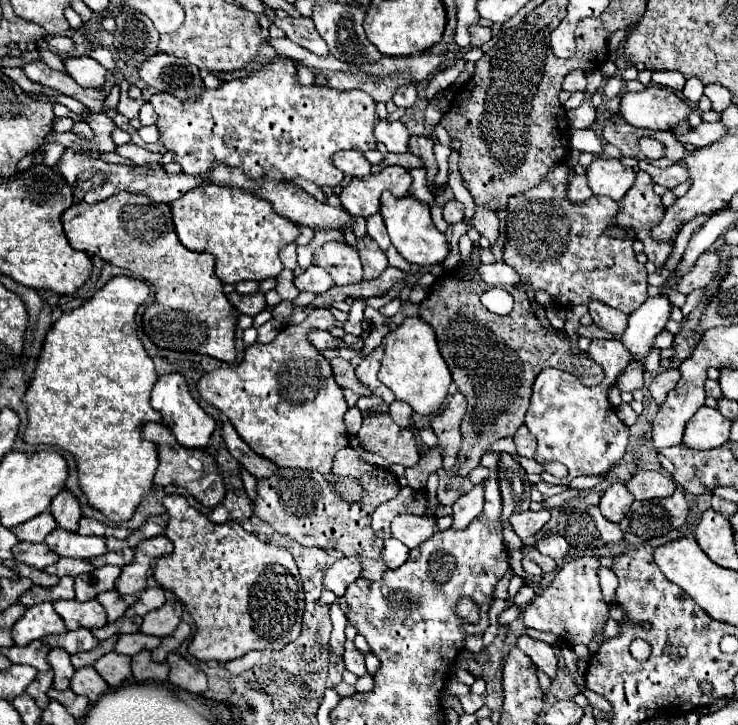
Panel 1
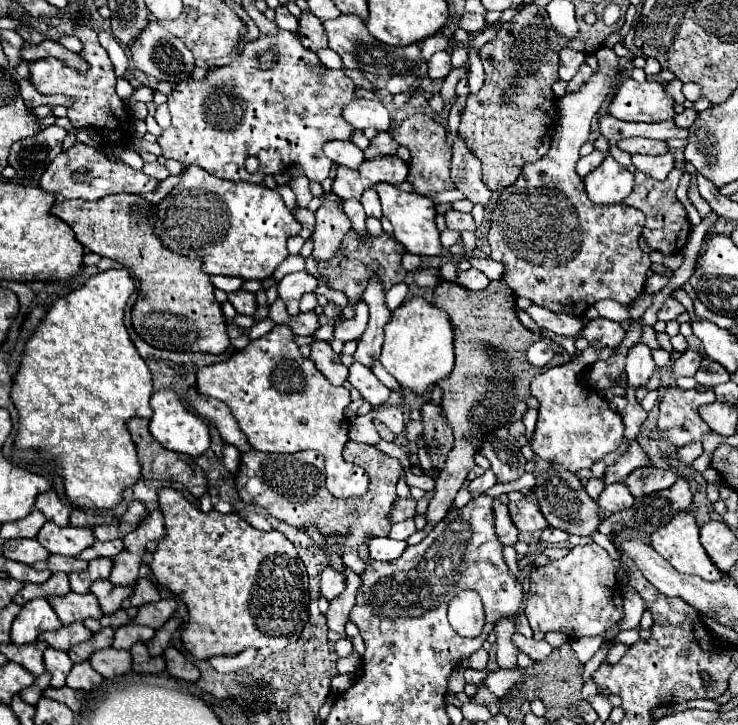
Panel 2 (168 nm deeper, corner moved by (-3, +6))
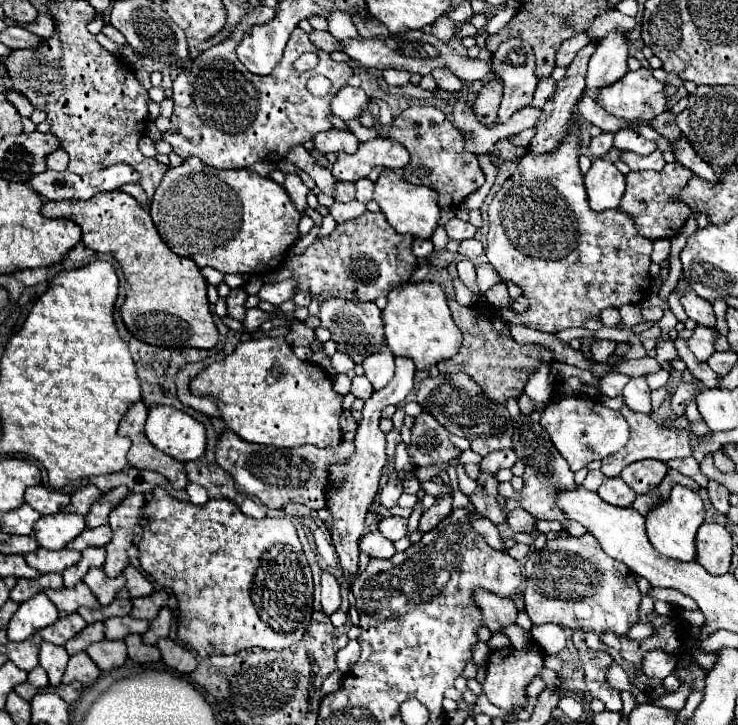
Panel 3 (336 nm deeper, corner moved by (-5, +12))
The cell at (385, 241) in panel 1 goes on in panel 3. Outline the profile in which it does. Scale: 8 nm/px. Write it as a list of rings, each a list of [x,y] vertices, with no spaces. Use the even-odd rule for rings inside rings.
[[[361,178],[361,180],[357,180],[355,182],[355,186],[357,186],[357,200],[359,202],[369,202],[369,200],[373,200],[373,182],[371,180],[367,180],[367,178]]]

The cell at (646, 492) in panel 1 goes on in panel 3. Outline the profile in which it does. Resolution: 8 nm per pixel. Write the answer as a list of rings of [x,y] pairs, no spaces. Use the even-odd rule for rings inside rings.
[[[639,460],[639,462],[629,464],[621,472],[621,478],[637,494],[645,494],[651,488],[655,488],[663,480],[665,474],[667,474],[667,464],[665,462],[659,462],[659,460]]]

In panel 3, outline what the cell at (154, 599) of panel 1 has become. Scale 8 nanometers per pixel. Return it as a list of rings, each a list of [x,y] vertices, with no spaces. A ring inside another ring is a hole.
[[[127,566],[125,570],[123,570],[123,576],[127,578],[127,584],[125,584],[125,588],[129,590],[129,594],[131,594],[131,598],[141,598],[141,596],[149,596],[151,592],[153,592],[153,586],[151,586],[151,582],[139,572],[139,570],[135,570],[133,566]]]

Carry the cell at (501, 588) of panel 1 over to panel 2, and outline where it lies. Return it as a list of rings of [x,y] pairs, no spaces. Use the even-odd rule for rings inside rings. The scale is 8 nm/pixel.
[[[505,546],[505,550],[503,550],[503,558],[505,558],[507,566],[509,566],[509,572],[517,578],[517,576],[519,576],[519,568],[517,568],[517,554],[515,554],[513,546]]]

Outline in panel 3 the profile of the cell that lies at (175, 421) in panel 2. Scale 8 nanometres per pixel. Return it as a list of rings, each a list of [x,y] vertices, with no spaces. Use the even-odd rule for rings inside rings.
[[[149,408],[147,440],[179,462],[191,462],[205,452],[205,428],[177,408]]]

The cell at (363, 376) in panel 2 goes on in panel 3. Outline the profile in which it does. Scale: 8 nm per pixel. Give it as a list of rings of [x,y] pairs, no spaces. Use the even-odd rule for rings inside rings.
[[[355,376],[353,378],[353,386],[351,386],[351,394],[355,398],[361,398],[361,400],[367,400],[371,394],[373,394],[373,386],[369,384],[369,380],[365,376]]]

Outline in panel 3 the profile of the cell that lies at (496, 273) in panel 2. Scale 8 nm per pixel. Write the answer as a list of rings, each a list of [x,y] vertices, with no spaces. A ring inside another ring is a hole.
[[[471,238],[471,240],[461,240],[461,244],[459,244],[459,254],[461,254],[463,258],[467,258],[467,260],[473,260],[473,258],[477,258],[477,256],[483,254],[483,246],[481,246],[481,242],[475,240],[475,238]]]

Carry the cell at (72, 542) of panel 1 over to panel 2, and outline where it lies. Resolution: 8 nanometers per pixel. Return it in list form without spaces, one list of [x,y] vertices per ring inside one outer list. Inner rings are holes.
[[[47,522],[41,532],[37,534],[37,540],[51,552],[61,556],[77,556],[85,548],[95,544],[95,536],[91,528],[61,528],[53,522]]]

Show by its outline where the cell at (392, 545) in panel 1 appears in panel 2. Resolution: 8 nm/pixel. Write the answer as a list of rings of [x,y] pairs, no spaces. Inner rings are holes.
[[[373,538],[369,542],[369,556],[371,560],[395,560],[403,554],[407,542],[393,540],[393,538]]]

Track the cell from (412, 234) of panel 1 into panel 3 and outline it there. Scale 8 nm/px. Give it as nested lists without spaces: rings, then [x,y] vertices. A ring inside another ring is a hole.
[[[383,170],[375,182],[375,196],[373,200],[379,204],[381,212],[385,214],[389,226],[397,230],[399,234],[413,234],[415,238],[431,238],[433,230],[439,222],[439,206],[435,200],[435,192],[425,186],[415,186],[401,176],[395,174],[395,170]]]

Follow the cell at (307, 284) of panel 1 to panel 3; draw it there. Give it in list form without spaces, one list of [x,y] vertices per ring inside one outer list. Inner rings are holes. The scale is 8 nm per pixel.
[[[283,280],[283,282],[277,282],[277,284],[263,284],[261,290],[257,292],[259,300],[267,300],[275,306],[279,306],[281,302],[293,298],[293,294],[295,294],[293,280]]]

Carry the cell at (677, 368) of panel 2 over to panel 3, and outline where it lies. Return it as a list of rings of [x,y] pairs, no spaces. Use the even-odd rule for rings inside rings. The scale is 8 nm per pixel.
[[[697,326],[693,336],[687,340],[691,352],[697,356],[699,362],[707,362],[707,358],[715,352],[713,350],[713,344],[717,340],[717,332],[713,328],[707,328],[707,326]]]

